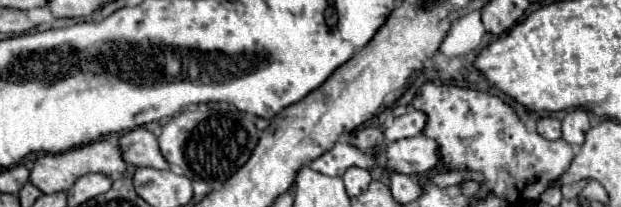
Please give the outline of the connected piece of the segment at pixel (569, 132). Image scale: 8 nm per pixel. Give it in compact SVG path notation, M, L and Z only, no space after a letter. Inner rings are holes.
M583 109L569 111L563 119L563 139L569 145L583 145L585 133L589 131L589 127L591 127L591 123Z

